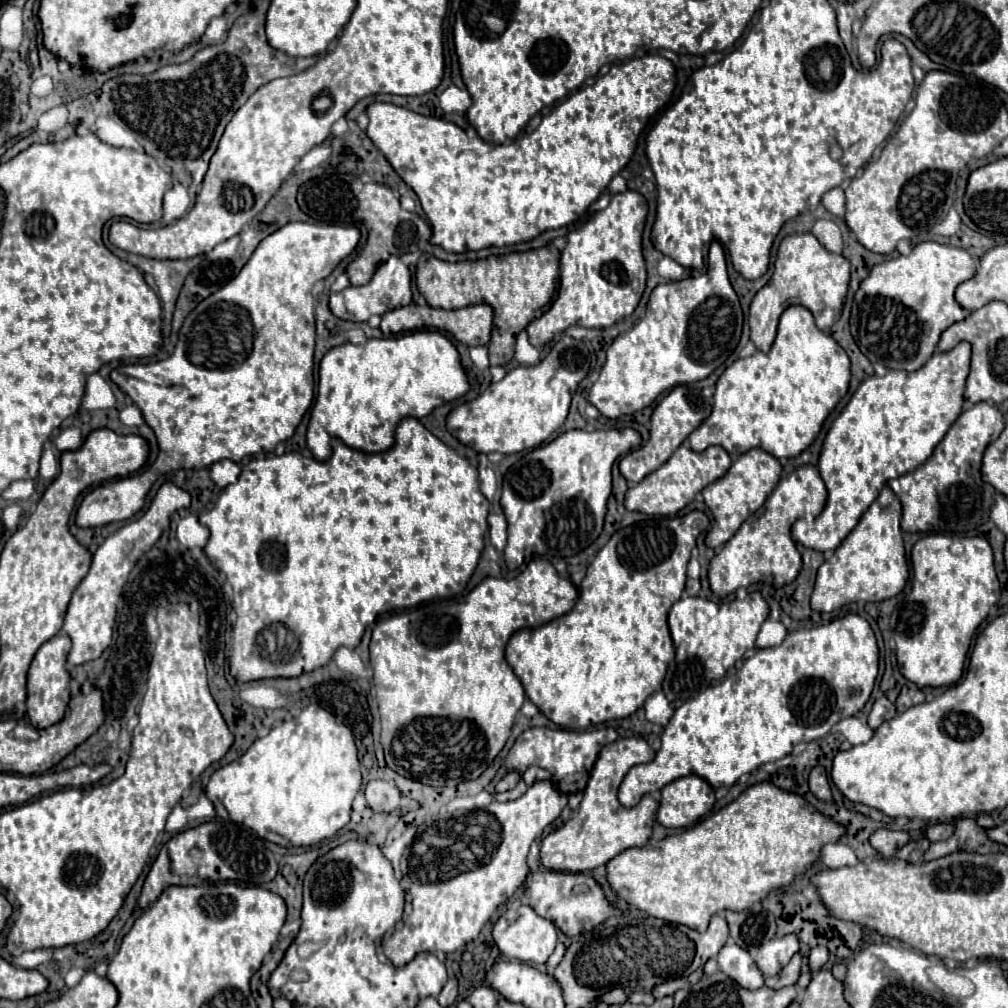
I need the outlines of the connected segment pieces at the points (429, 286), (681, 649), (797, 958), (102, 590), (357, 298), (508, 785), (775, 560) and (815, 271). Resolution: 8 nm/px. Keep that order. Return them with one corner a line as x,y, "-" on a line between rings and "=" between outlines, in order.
543,246
537,250
527,250
527,252
511,252
503,256
489,256
483,260
465,260
465,262
445,262
439,260
431,254
421,254
415,270
415,280
419,292
425,296
425,300
435,306
435,308
445,308
445,310
455,310
463,308
469,304
489,304
493,308
493,328
488,343
489,362
491,366
505,366
513,358
513,346
515,338
521,330
527,328
527,324
537,316
537,312
551,302
555,288
557,288
557,278
559,278
559,250
553,246
=
761,592
747,594
745,600
731,600
715,604
699,596
683,596
669,610
669,628
675,642
675,660
667,668
663,692
673,708
691,700
715,680
723,678
727,670
755,646
761,624
769,616
769,604
=
795,954
791,958
791,962
775,976
771,978
765,978
765,984
773,990
779,990
783,986
789,986
789,984
797,984
797,978
799,978
799,970
801,970
801,954
=
165,482
157,490
155,498
151,500
151,506
147,508
147,512
141,518
125,524
121,530
117,530
115,534
105,538
105,542
95,550
91,568
89,568
87,576
81,580
81,584
75,588
73,598
69,602
69,610
63,620
63,632
73,642
71,652
67,656
69,666
77,666
77,664
99,658
101,652
111,644
115,612
117,612
115,604
121,598
123,584
127,582
131,568
135,566
137,558
141,554
145,554
159,540
161,532
169,526
169,516
179,508
189,508
189,504
191,504
191,498
185,490
181,490
179,486
175,486
171,482
=
391,256
387,262
383,262
375,270
371,282
363,286
349,286
347,290
341,292
341,296
345,300
347,312
351,312
357,322
367,322
375,314
381,316
387,310
395,310
395,308
411,304
411,272
397,256
=
507,772
505,778
497,784
497,792
507,792
507,790
515,788
519,780
521,780
521,774
517,774
517,772
=
811,464
795,468
787,478
781,478
765,504
751,514
735,536
723,546
723,550
709,564
709,584
715,596
725,598
741,586
763,582
775,588
791,584
801,570
801,554
791,538
791,526
795,520
805,518
813,522
827,502
827,488
819,476
819,470
=
793,234
785,236
779,246
779,258
771,280
755,294
749,312
751,340
757,350
767,352
775,340
777,320
785,308
791,304
801,304
811,310
817,328
827,332
841,316
845,294
849,286
849,260
841,254
831,254
819,244
813,234

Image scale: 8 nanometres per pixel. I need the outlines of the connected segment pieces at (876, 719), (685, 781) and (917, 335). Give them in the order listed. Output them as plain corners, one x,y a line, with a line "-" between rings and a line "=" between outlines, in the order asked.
885,696
875,700
873,708
871,708
871,714
869,714
869,726
875,730
879,728
885,720
891,720
895,716
895,704
889,702
=
691,774
663,786
657,808
657,822
667,828
687,828
709,814
715,804
713,788
=
921,242
911,250
909,256
899,256
873,266
869,276
861,282
853,300
851,334
855,338
855,344
873,364
879,362
889,370
919,370
935,352
943,330
969,316
969,312
955,302
953,292
973,274
975,262
967,250
945,246
939,242

